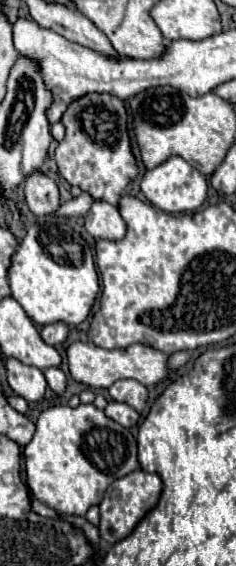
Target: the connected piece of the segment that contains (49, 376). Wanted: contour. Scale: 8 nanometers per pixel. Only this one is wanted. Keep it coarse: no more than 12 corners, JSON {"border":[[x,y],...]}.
{"border":[[60,368],[44,370],[48,386],[64,394],[66,376]]}

